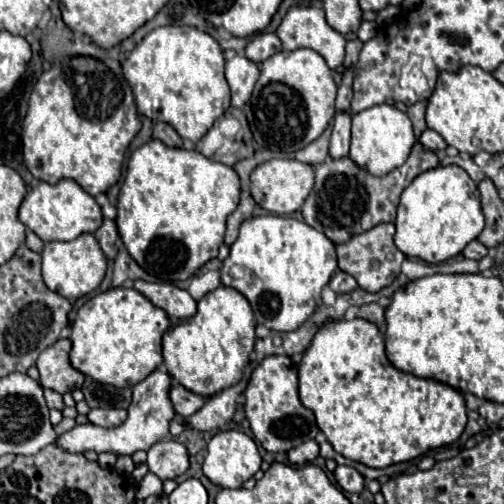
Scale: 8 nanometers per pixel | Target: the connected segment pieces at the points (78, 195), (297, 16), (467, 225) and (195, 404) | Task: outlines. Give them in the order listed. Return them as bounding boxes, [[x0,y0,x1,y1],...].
[[20,179,102,241],[276,5,346,69],[394,165,484,263],[168,381,204,417]]

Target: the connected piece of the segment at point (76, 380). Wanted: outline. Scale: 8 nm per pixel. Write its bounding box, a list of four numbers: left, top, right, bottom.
[38,339,84,393]

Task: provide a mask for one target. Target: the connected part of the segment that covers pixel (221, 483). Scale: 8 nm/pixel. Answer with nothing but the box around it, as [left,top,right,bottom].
[204,429,262,487]

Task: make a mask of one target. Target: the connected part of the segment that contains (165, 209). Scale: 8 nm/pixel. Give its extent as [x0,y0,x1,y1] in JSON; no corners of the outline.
[116,139,240,281]

